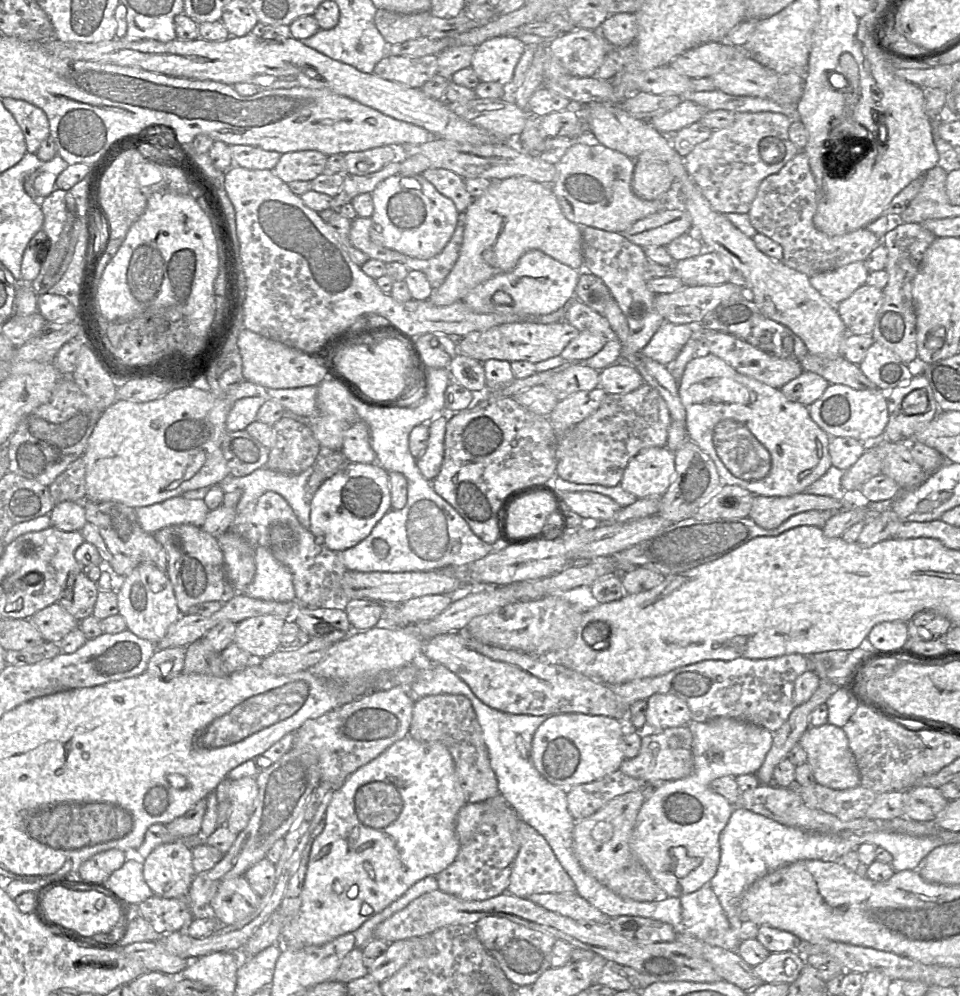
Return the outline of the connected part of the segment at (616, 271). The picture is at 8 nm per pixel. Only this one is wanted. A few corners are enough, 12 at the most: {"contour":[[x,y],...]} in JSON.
{"contour":[[581,227],[584,271],[627,319],[621,359],[663,322],[647,287],[648,258],[622,233]]}

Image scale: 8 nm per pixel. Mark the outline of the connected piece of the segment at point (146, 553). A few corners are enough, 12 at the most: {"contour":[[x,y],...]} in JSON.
{"contour":[[84,501],[122,579],[142,563],[166,572],[167,553],[136,508]]}

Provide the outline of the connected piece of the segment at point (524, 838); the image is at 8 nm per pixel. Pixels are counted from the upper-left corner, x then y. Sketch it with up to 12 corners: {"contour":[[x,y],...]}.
{"contour":[[518,819],[508,893],[576,893],[545,838]]}

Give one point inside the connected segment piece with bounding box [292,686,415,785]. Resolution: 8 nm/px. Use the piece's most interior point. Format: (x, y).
(342, 740)

